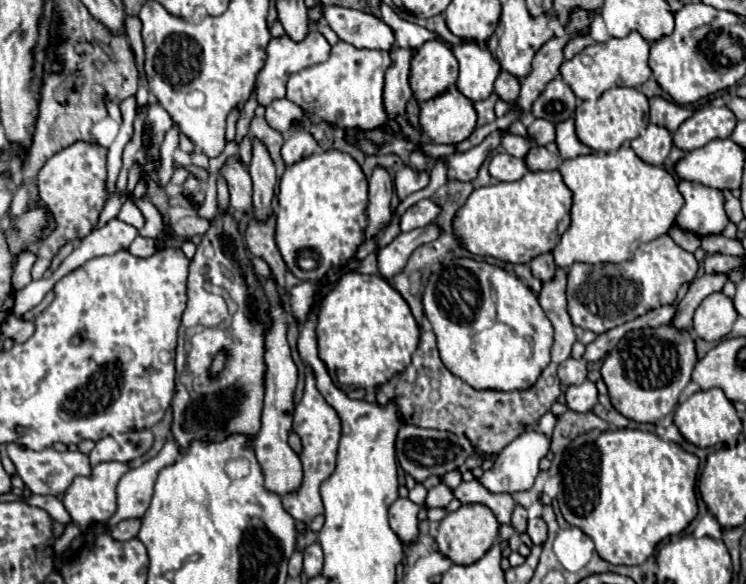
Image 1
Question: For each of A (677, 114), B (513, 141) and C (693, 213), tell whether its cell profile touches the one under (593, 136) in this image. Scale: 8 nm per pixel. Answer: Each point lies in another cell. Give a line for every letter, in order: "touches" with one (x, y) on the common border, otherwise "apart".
A: touches (648, 111)
B: apart
C: apart

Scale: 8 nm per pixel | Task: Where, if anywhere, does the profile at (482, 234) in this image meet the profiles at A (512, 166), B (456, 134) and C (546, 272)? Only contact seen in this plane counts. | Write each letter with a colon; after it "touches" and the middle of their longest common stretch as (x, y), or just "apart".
A: touches (511, 181)
B: apart
C: touches (539, 254)

